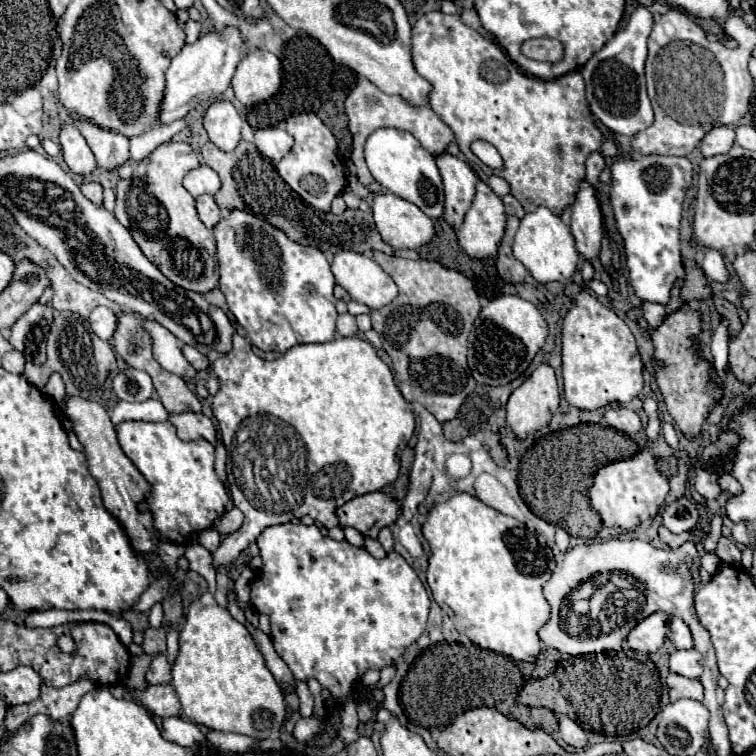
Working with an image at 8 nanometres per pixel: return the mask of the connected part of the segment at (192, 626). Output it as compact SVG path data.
M210 591L188 609L170 685L180 697L184 715L196 725L254 739L278 737L282 729L286 705L280 685L264 665L252 635L214 601Z

